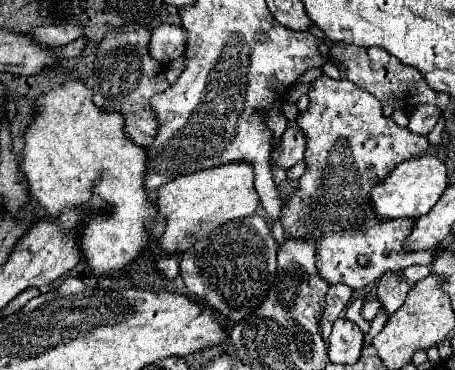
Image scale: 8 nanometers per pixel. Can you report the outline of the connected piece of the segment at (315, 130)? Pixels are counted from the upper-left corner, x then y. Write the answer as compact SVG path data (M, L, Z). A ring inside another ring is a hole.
M328 75L318 77L310 83L310 105L304 113L298 117L298 125L302 133L308 137L306 147L306 173L300 177L300 187L292 195L290 203L282 209L282 227L284 233L292 237L302 239L316 239L318 251L316 251L316 267L322 279L326 279L330 285L344 283L352 289L362 289L368 283L374 283L380 279L386 271L400 271L410 265L432 265L434 249L420 251L420 253L404 253L402 241L414 227L412 219L388 219L378 221L378 217L372 213L372 205L368 201L370 189L374 183L378 183L382 177L386 177L398 163L420 157L428 149L428 139L416 133L410 133L404 127L398 127L390 117L382 115L380 101L370 95L368 91L356 87L352 81L336 81ZM366 257L368 265L360 265L358 259Z

